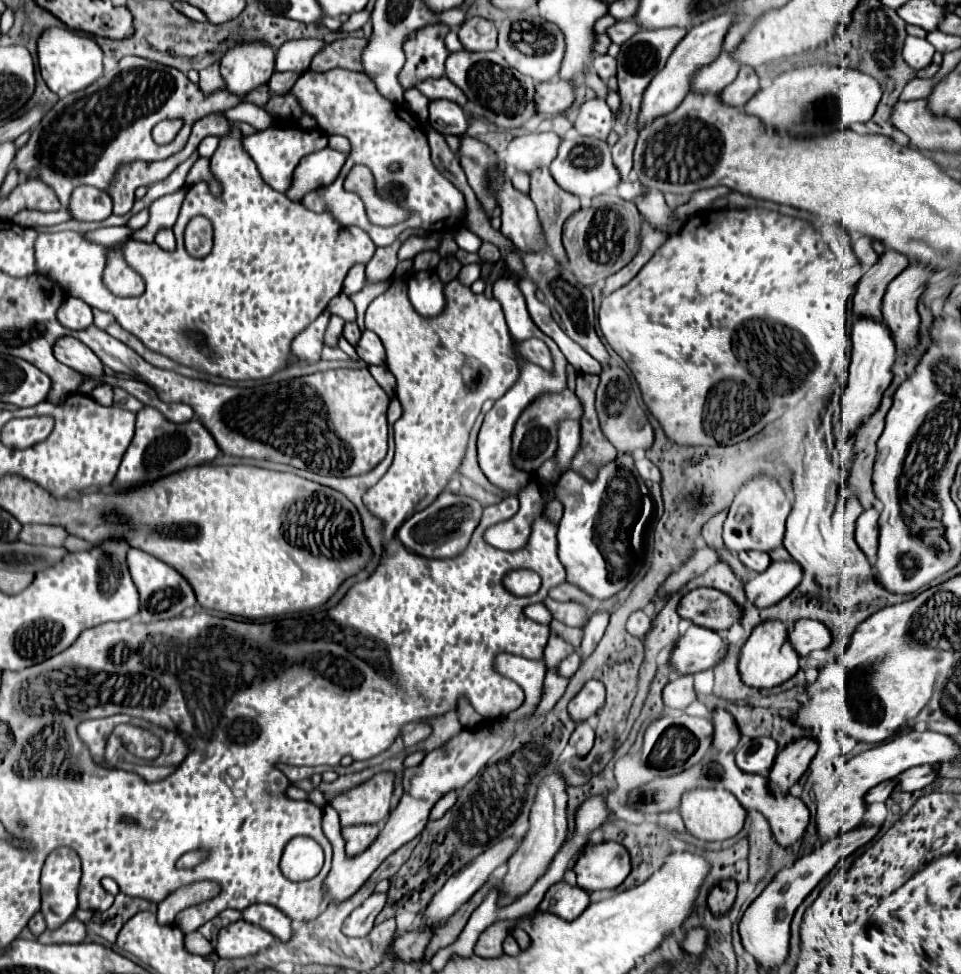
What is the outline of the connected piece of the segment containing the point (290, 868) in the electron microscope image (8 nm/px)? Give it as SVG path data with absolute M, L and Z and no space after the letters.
M295 836L283 850L281 872L289 880L309 880L323 868L323 848L307 836Z

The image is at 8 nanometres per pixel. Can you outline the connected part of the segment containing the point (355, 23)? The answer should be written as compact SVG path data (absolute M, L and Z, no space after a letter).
M361 10L361 12L355 12L345 24L343 24L343 28L341 30L345 30L345 32L353 32L353 30L361 30L361 26L369 20L369 10Z

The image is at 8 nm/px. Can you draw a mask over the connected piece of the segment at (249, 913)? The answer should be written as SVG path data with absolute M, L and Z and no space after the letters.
M253 904L253 906L243 910L243 920L265 928L273 936L277 936L279 940L291 938L291 920L281 910L277 910L275 906Z

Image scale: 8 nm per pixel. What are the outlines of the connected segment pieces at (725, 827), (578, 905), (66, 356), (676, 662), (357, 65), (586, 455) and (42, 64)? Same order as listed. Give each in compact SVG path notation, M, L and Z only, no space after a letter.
M695 788L683 794L679 814L685 822L685 828L701 840L727 840L735 836L745 822L747 810L739 804L739 800L723 788Z
M559 882L555 886L551 886L545 894L545 898L539 904L541 912L553 912L555 916L571 922L575 918L579 918L589 906L589 894L579 888L579 886L571 886L567 882Z
M59 338L53 352L55 358L65 366L91 376L91 382L79 386L81 394L89 394L99 384L99 378L103 374L103 364L99 358L95 358L95 354L87 346L83 346L83 342L79 342L77 338Z
M691 626L677 642L671 666L681 674L695 674L713 668L723 650L725 640L715 630L703 626Z
M345 38L345 40L335 40L331 44L325 44L323 50L319 50L313 56L311 70L313 72L327 72L333 68L345 68L359 72L361 70L361 58L359 52L367 44L365 38Z
M585 402L583 426L585 426L583 450L581 454L577 454L577 462L573 464L573 470L583 474L585 478L595 478L595 470L599 470L603 462L615 458L617 450L615 446L611 446L611 442L603 434L593 402Z
M49 28L37 42L39 70L51 92L67 96L85 90L103 76L103 50L89 36L77 36L65 28Z

